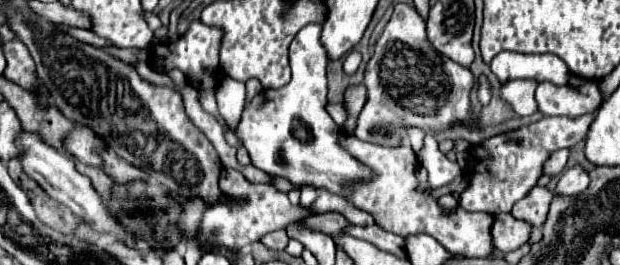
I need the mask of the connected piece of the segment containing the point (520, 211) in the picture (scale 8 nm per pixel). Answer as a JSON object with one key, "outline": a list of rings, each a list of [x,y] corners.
{"outline":[[[535,187],[531,189],[521,201],[517,201],[511,209],[511,215],[515,219],[527,221],[533,227],[541,227],[547,219],[547,211],[549,211],[549,203],[553,199],[553,193],[545,187]]]}

